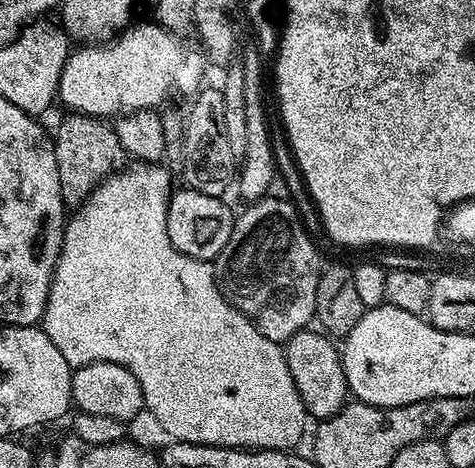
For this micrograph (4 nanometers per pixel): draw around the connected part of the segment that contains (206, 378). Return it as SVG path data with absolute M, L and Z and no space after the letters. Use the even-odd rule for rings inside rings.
M138 110L136 114L120 116L114 119L113 125L121 140L124 151L143 162L135 162L131 167L120 169L96 186L88 198L80 201L74 211L75 218L68 217L63 231L63 247L51 277L51 291L47 297L47 307L43 313L42 330L51 338L61 340L65 360L71 367L84 366L94 362L112 362L121 364L137 376L137 384L141 384L143 404L146 413L152 414L159 421L159 426L168 435L168 439L176 442L192 442L202 446L225 446L228 448L254 448L256 450L290 451L303 438L307 430L309 415L301 396L297 392L297 384L293 384L293 372L289 372L289 364L284 347L278 342L269 340L252 324L237 307L232 306L218 288L212 267L193 256L185 256L177 248L171 246L169 228L167 227L167 205L173 193L171 174L163 166L154 166L151 162L159 162L167 150L167 134L163 131L163 122L158 113L152 110Z

